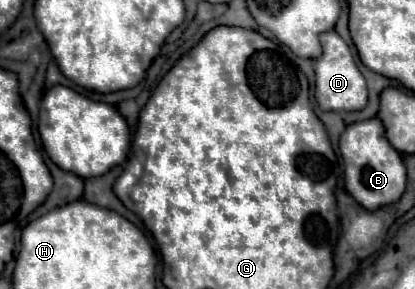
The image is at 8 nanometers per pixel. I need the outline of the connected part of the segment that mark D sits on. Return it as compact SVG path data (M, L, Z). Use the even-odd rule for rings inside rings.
M323 32L323 36L319 36L321 46L323 46L323 54L321 58L315 62L315 98L321 110L333 110L333 112L351 112L351 110L363 110L367 106L367 84L363 74L359 72L353 54L349 50L349 46L343 42L343 38L335 32Z

